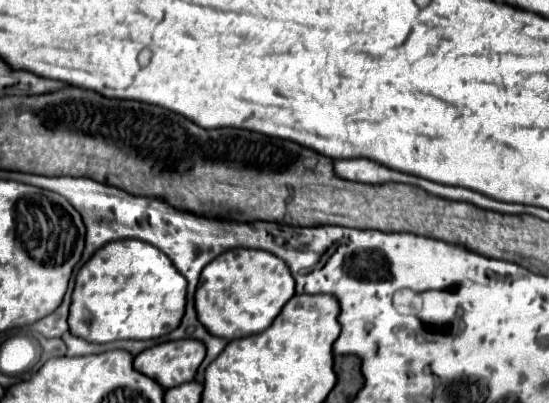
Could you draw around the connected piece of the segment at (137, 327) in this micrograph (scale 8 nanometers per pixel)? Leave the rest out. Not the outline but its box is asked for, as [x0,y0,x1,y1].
[70,240,186,342]

